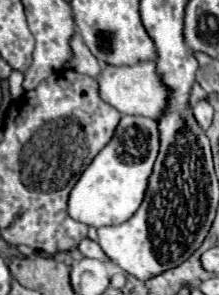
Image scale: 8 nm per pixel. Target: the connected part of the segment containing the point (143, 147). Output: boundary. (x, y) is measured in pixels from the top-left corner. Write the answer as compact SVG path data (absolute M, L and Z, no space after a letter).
M121 117L111 141L95 155L69 193L69 215L89 227L119 225L127 221L141 205L147 179L159 149L157 121L147 117Z

